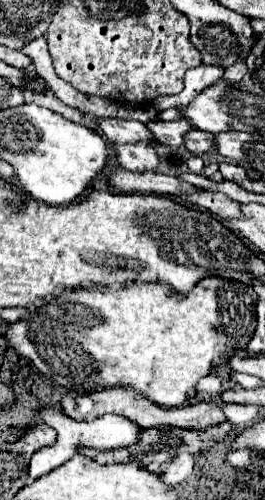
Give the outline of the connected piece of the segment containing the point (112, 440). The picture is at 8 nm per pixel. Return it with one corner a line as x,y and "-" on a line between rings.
41,408
39,410
41,420
57,430
57,442
47,446
45,450
37,450
37,454
33,454
33,460
29,462
29,478
35,480
47,472
51,472
53,468
61,466
63,462
67,462
69,458
73,458
73,454
77,454
77,446
87,446
87,448
105,448
105,450
113,450
113,448
125,448
133,442
137,442
141,428
135,422
129,422
127,418
121,418
117,414
105,414
97,420
91,422
75,422
73,418
65,416
61,410
57,408

